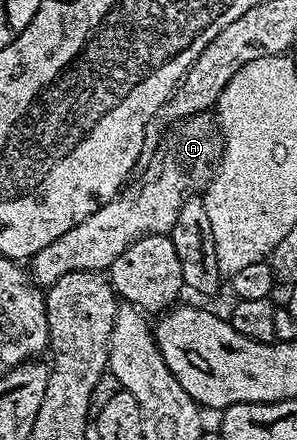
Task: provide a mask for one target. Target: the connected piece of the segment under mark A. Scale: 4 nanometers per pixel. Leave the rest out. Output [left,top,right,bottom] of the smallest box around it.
[30,112,224,288]

